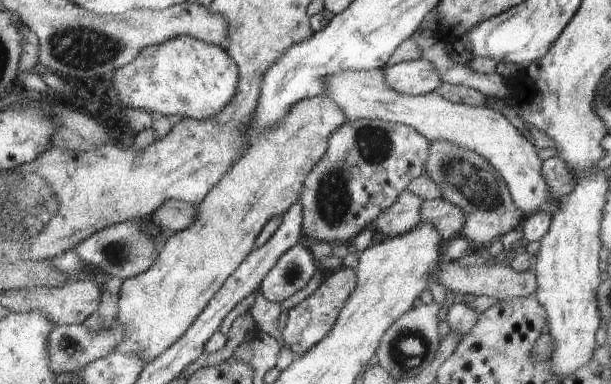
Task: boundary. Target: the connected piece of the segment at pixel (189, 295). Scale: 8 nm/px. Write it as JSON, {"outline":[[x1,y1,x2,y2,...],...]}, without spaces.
{"outline":[[329,94,322,95,299,102,282,123,271,128,259,139,252,140,249,151,198,206,199,213,195,216,194,224,186,230,170,234,158,262,147,273,125,281,118,322,123,326,127,337,117,352,140,353,148,364,176,345,194,326,239,266,254,252,256,241,268,223,282,217,301,201,309,174,329,152,333,134,348,121,349,115,338,101]]}

